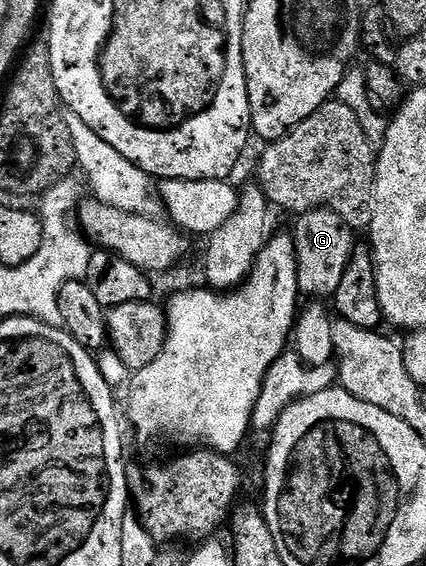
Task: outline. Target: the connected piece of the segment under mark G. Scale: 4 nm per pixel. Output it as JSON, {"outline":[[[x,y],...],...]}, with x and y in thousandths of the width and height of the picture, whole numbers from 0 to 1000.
{"outline":[[[768,367],[728,369],[695,389],[700,392],[688,406],[688,419],[697,449],[700,514],[735,523],[730,527],[775,525],[789,518],[822,449],[836,436],[836,412],[805,385]]]}

